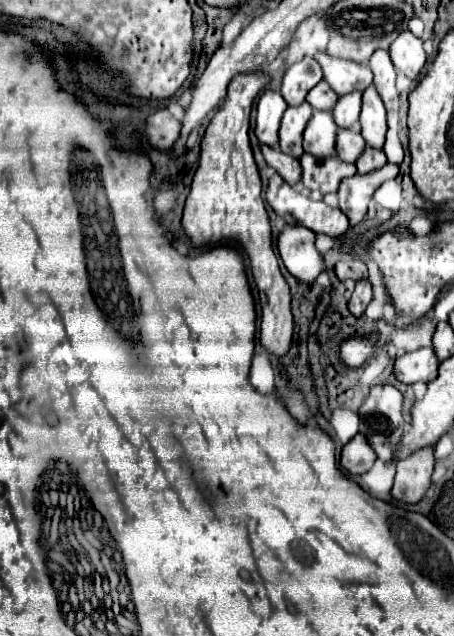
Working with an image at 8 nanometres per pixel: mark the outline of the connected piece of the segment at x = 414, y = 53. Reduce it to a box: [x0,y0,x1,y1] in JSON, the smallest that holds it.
[390,31,426,79]

